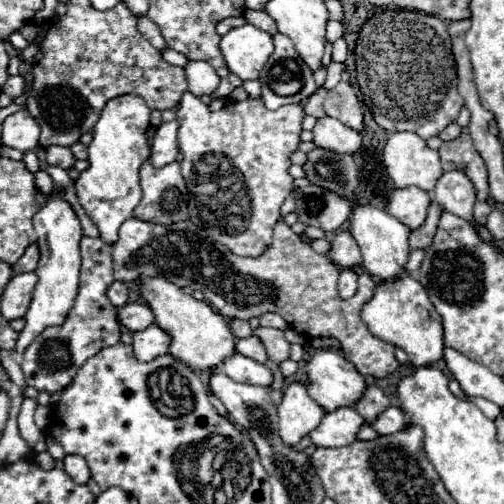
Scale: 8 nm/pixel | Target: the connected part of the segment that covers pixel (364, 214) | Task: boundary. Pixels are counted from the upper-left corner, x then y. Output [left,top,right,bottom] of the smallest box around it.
[351,206,411,280]

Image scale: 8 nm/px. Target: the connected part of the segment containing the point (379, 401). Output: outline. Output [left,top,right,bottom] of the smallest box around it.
[355,386,391,424]

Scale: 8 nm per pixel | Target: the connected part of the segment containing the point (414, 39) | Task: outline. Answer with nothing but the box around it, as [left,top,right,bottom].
[357,10,463,138]

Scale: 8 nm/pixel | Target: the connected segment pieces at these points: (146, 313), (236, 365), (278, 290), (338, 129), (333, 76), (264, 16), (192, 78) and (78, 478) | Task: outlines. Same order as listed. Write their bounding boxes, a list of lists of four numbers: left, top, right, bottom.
[[119,302,155,332],[219,352,273,388],[111,218,397,378],[313,116,363,156],[323,62,345,90],[243,10,277,36],[185,62,219,96],[63,456,91,484]]

